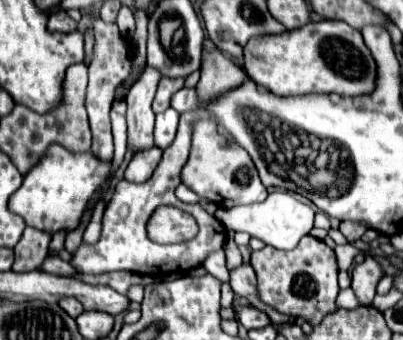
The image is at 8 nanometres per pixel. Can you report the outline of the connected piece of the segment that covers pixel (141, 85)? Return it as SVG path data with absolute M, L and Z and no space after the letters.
M146 67L140 79L130 89L130 101L126 111L128 121L128 145L138 149L152 147L152 131L154 131L154 111L152 111L152 99L156 95L156 87L160 83L162 75L156 71L156 67Z

